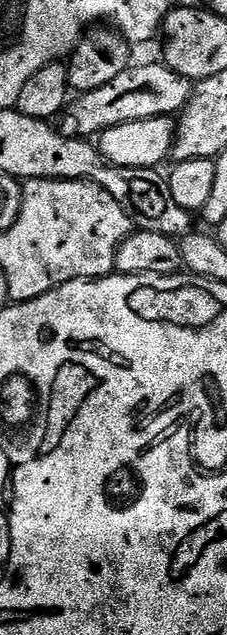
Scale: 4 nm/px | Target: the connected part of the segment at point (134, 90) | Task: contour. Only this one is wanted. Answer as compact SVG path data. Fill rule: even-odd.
M161 62L146 63L143 67L131 65L124 73L120 73L120 77L108 81L108 85L100 85L100 89L81 92L75 98L78 100L75 103L73 100L69 104L64 131L65 134L75 137L97 137L116 125L174 117L185 109L191 94L191 80L180 77L180 73L176 73Z

